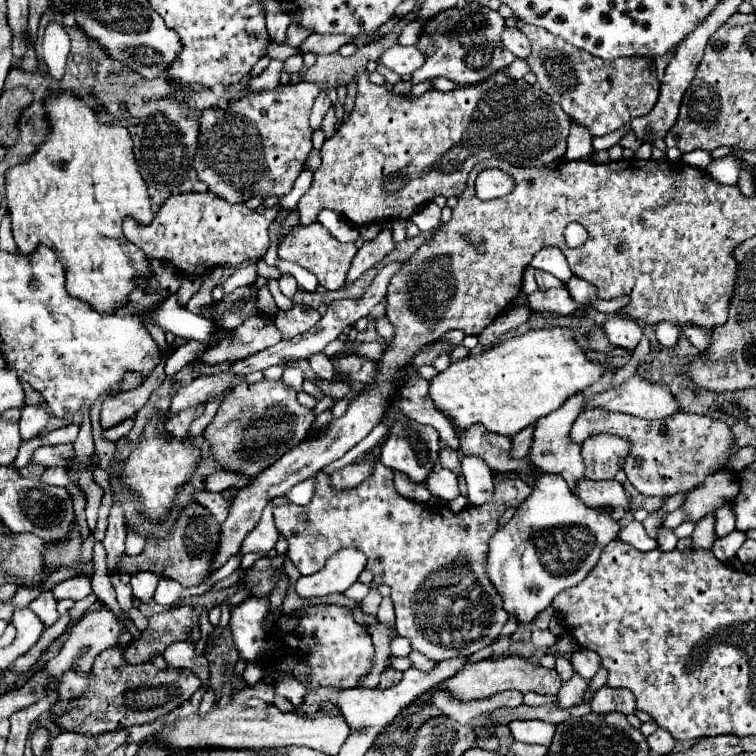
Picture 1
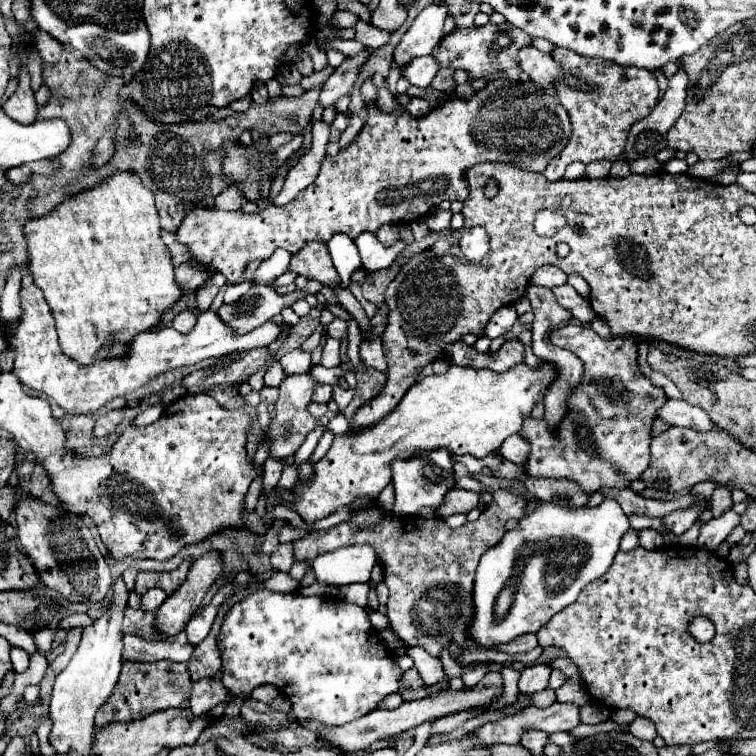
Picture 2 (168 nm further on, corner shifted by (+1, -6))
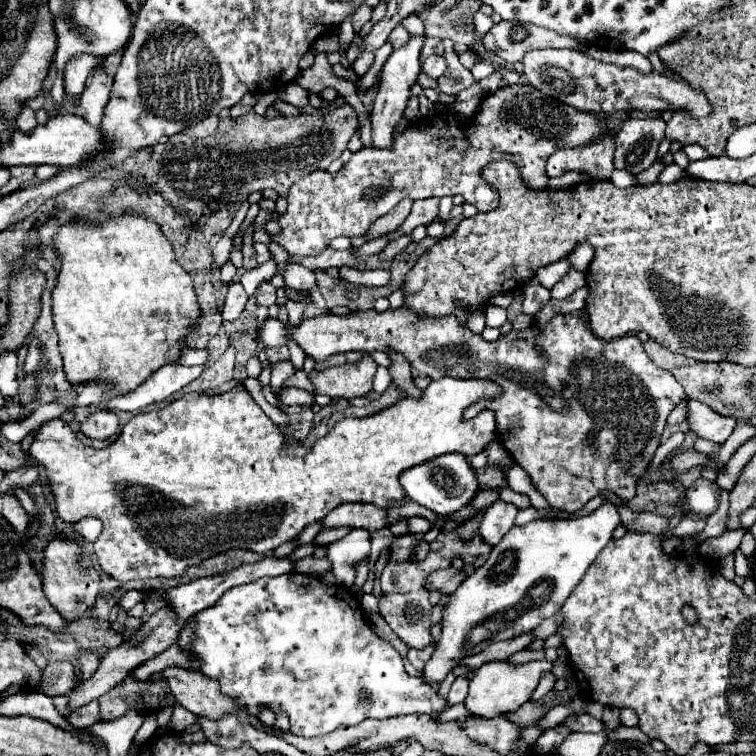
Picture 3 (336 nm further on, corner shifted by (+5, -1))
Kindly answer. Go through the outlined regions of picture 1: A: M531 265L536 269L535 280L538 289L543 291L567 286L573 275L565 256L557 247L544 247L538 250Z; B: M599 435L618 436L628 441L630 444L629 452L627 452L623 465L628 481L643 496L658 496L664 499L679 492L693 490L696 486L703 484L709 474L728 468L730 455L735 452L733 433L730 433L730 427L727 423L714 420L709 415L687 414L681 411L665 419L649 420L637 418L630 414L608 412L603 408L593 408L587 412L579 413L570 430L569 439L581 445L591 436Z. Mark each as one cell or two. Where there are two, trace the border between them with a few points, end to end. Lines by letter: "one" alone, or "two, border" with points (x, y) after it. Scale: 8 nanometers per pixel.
A: two, border (536, 270), (547, 271), (566, 284)
B: one

